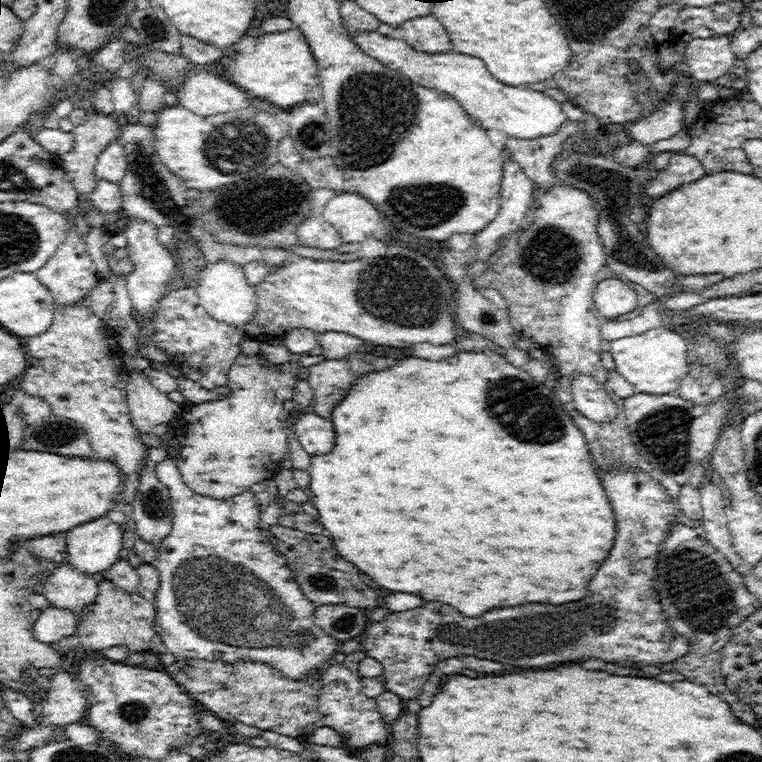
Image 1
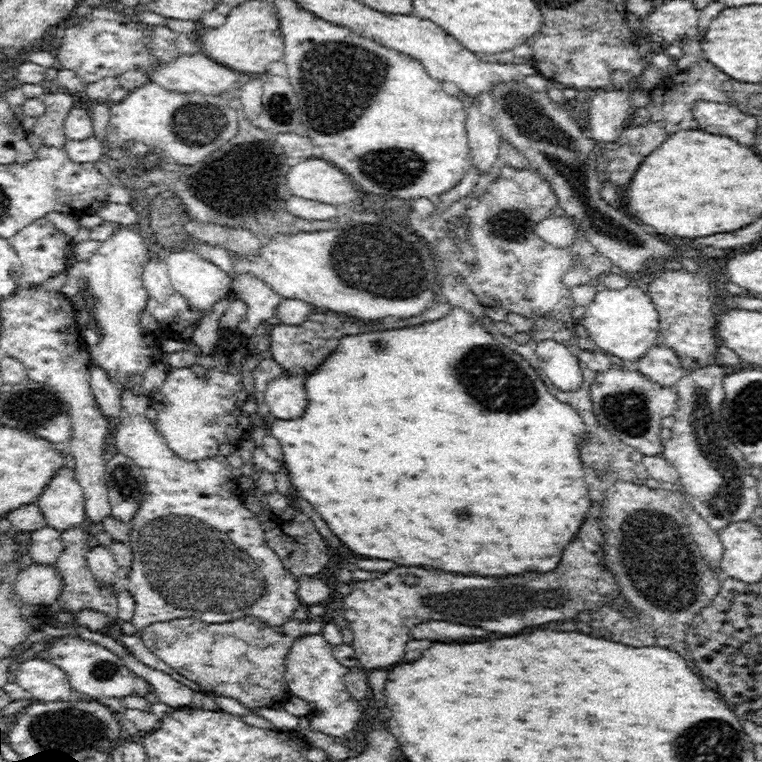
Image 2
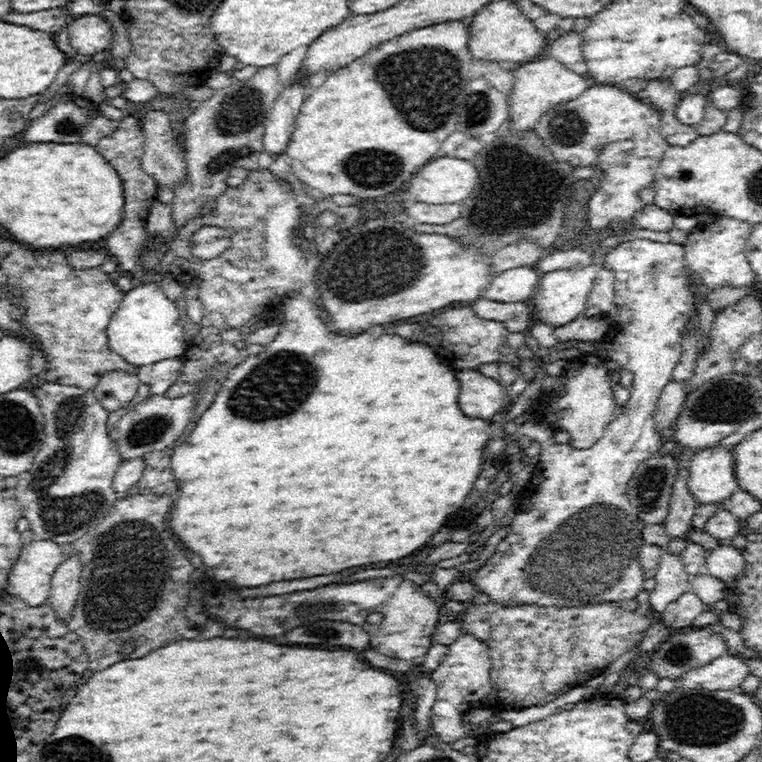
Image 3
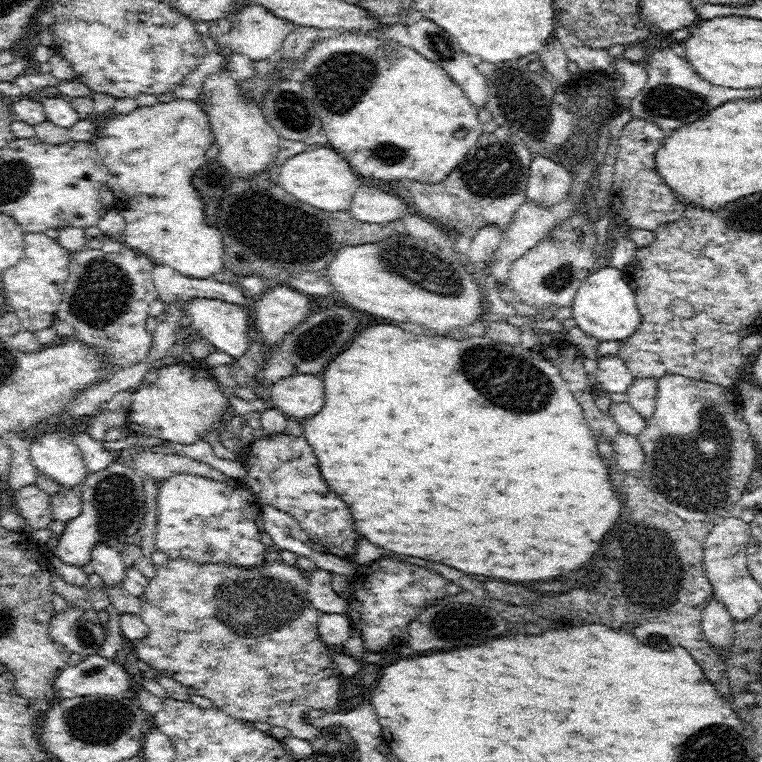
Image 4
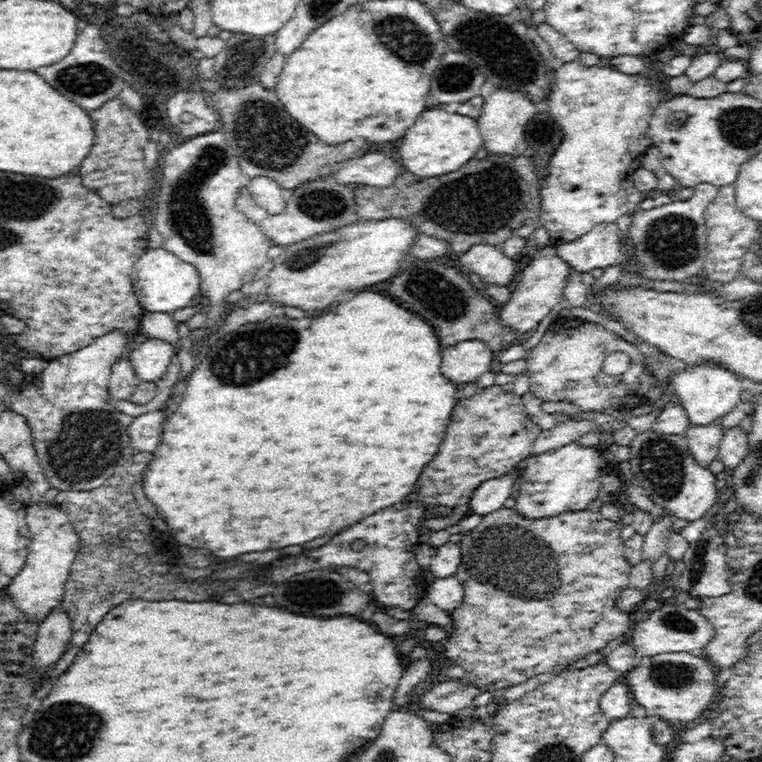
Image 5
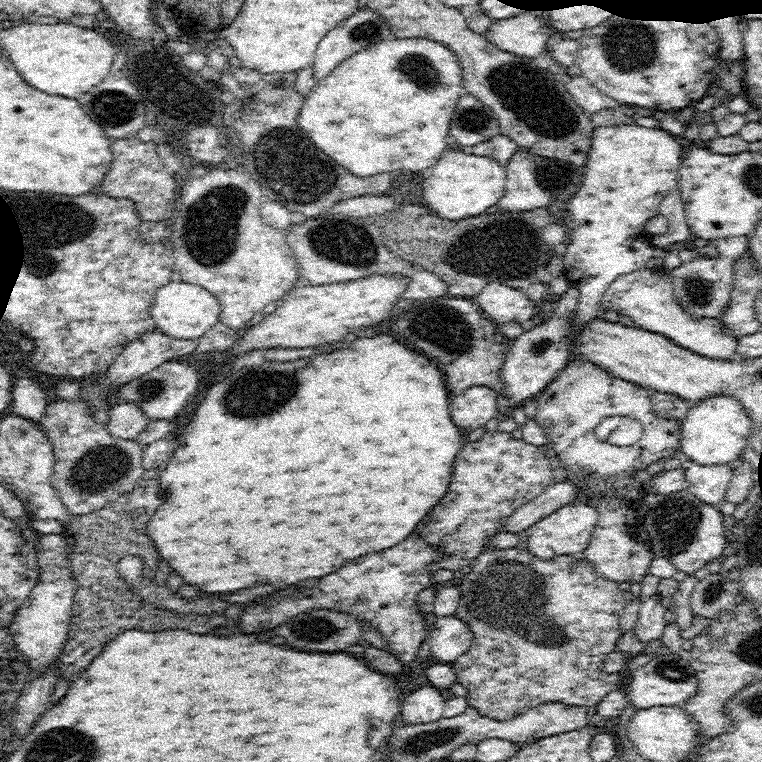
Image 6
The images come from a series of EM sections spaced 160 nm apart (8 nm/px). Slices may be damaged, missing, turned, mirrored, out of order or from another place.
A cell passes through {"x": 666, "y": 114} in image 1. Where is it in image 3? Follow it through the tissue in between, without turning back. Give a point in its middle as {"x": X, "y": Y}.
{"x": 162, "y": 159}

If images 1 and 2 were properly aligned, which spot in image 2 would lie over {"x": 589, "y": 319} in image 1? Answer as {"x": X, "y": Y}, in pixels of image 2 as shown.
{"x": 557, "y": 287}

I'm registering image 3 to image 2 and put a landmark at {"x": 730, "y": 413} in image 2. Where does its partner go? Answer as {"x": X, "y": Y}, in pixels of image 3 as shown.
{"x": 42, "y": 430}

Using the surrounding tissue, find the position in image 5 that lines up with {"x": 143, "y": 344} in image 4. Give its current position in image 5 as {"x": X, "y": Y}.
{"x": 622, "y": 302}

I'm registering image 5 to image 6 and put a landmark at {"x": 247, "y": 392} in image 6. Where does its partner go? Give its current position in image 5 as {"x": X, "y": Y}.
{"x": 235, "y": 358}

